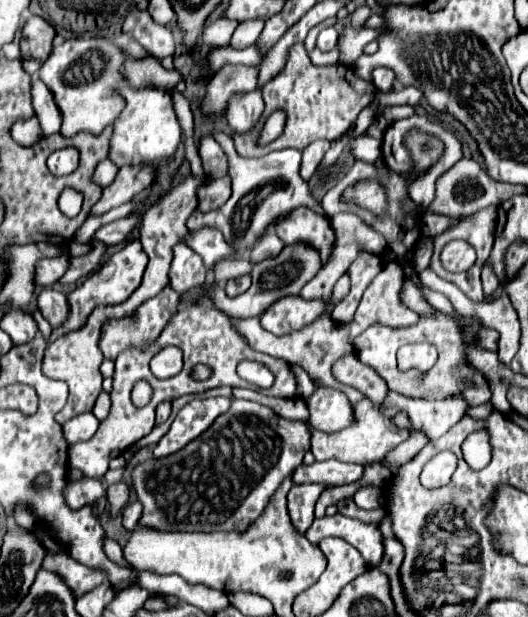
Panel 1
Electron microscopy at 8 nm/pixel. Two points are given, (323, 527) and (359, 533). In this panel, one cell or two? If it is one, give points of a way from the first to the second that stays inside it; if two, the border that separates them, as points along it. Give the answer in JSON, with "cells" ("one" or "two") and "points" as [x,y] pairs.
{"cells":"one","points":[[341,530]]}

